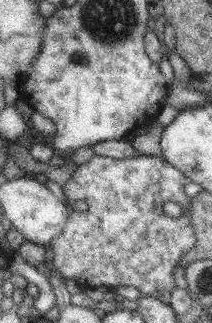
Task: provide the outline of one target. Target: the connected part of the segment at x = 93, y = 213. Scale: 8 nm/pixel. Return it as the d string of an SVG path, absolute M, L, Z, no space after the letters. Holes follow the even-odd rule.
M138 153L131 158L94 155L86 164L77 165L60 188L70 206L70 212L63 230L49 242L55 271L63 279L71 278L83 288L134 286L142 295L169 304L169 294L175 288L171 272L178 265L181 254L195 246L193 227L189 221L190 198L183 193L186 182L188 179L179 170L170 166L162 157L151 154ZM77 200L85 202L85 212L79 212L81 204L73 204ZM167 201L177 203L185 213L177 218L166 216L162 207L163 202Z

